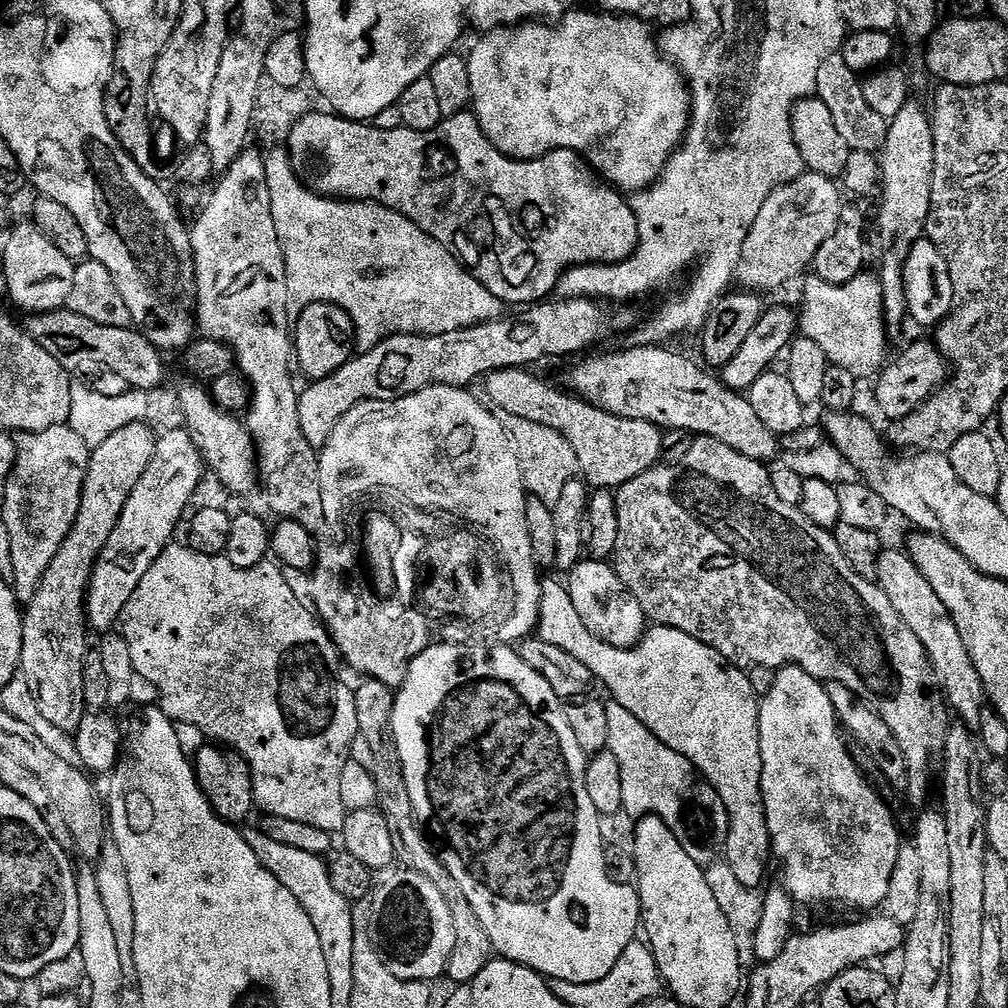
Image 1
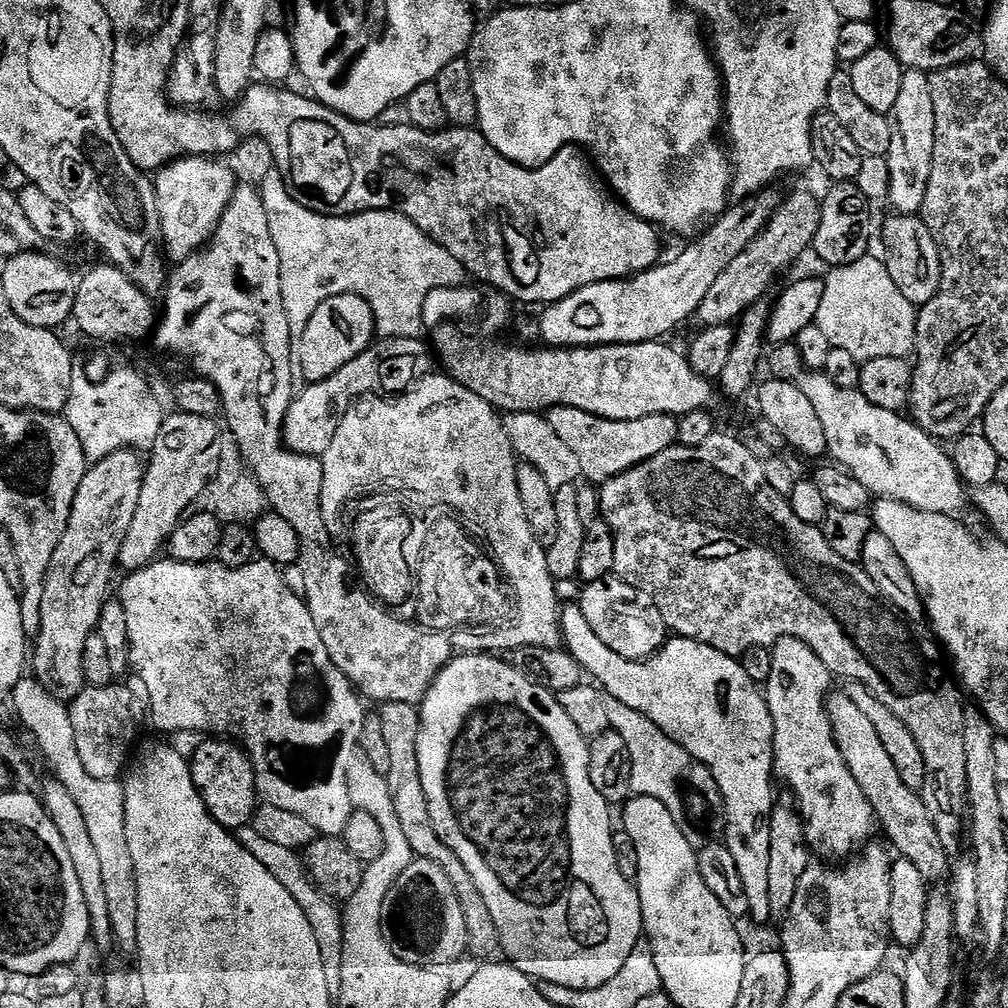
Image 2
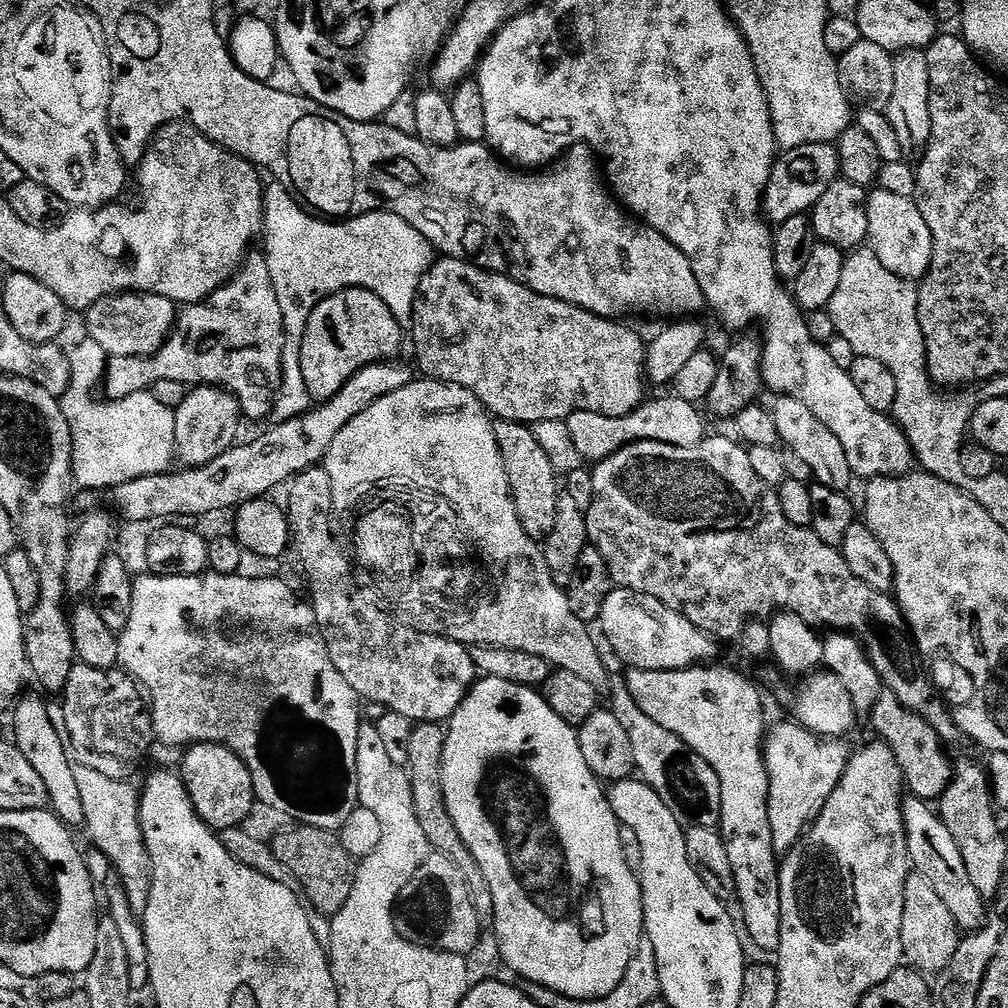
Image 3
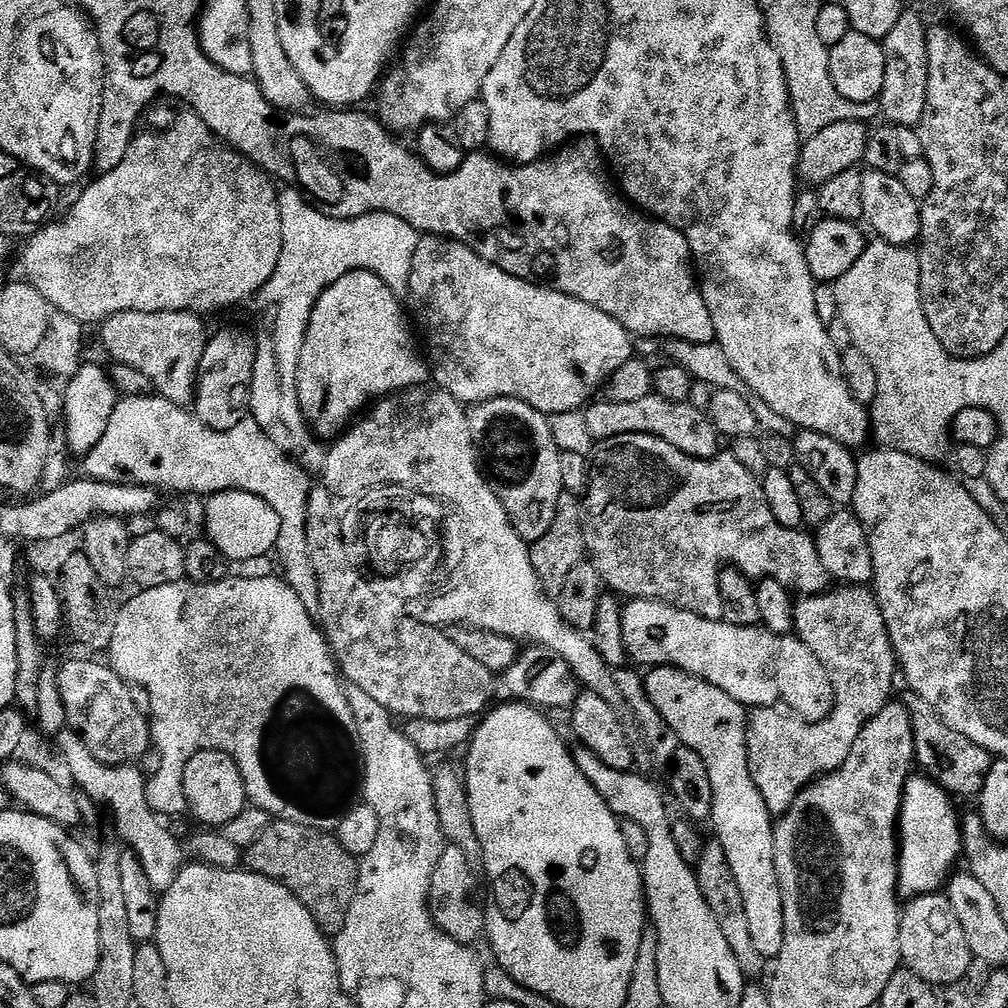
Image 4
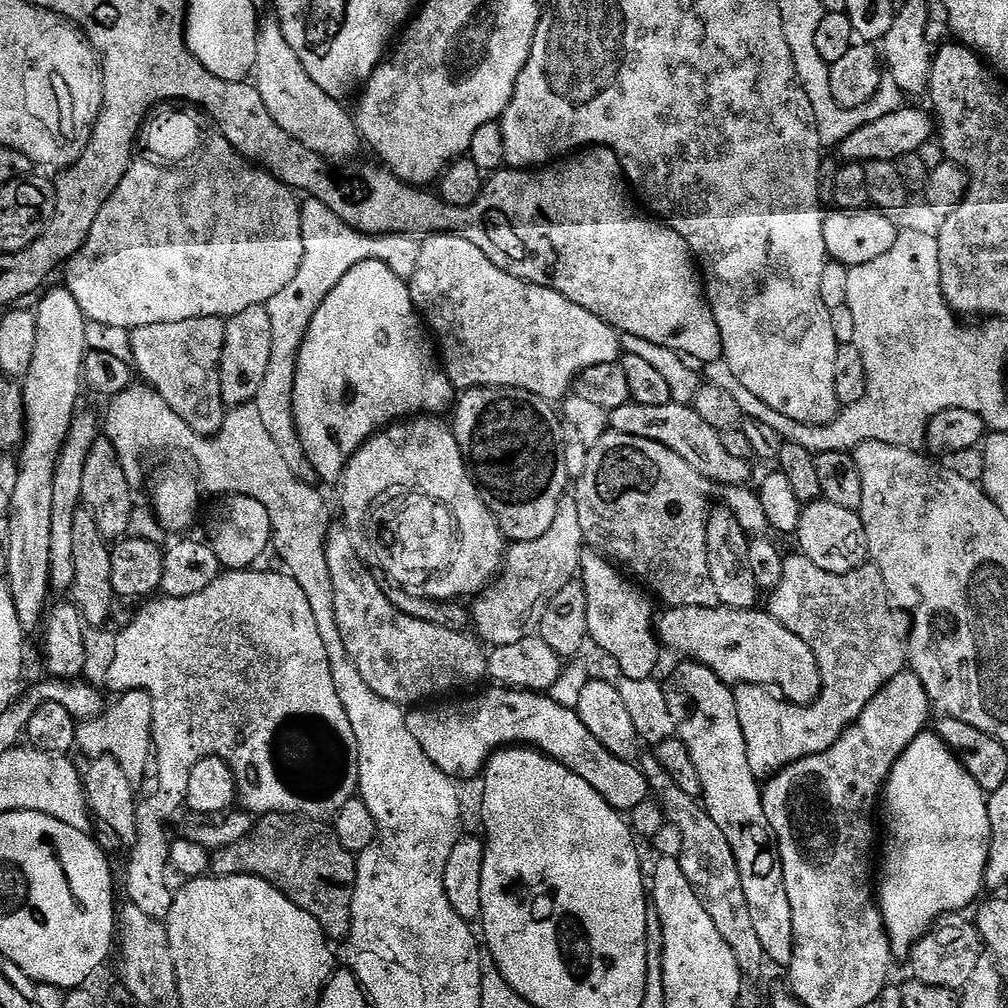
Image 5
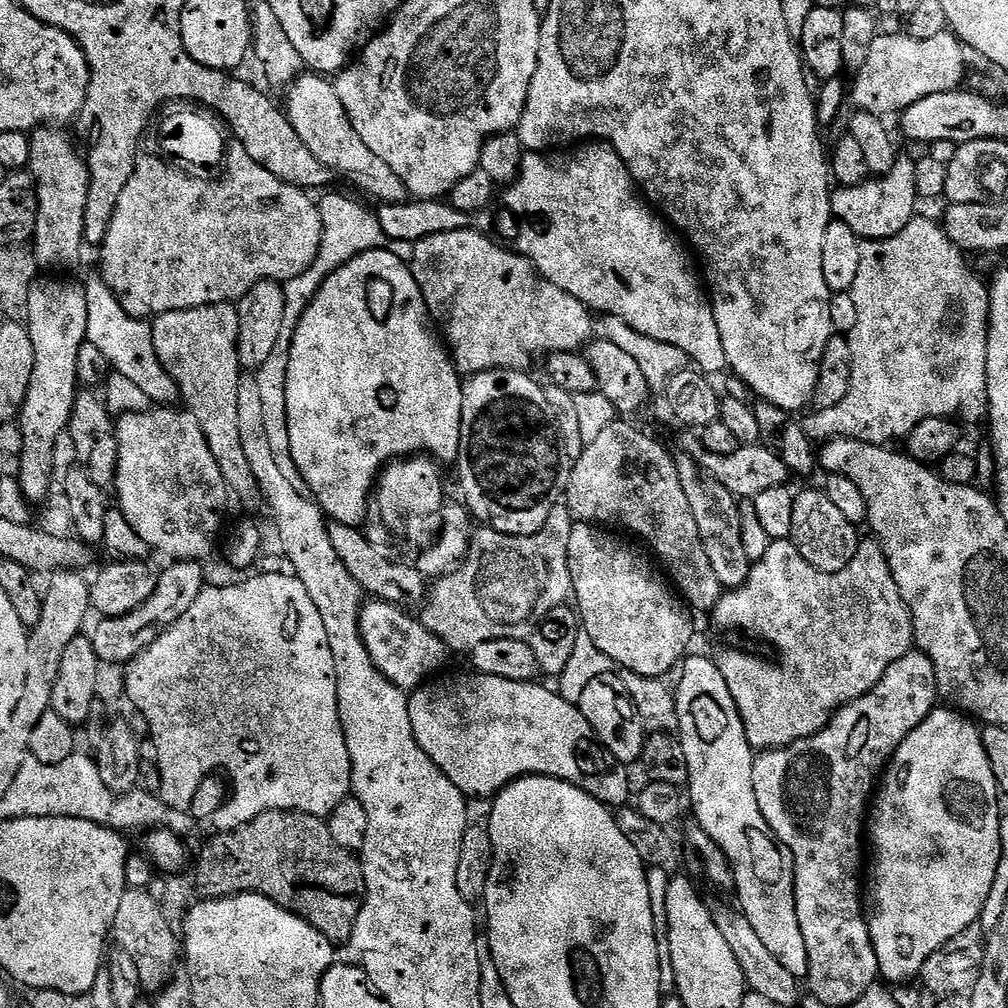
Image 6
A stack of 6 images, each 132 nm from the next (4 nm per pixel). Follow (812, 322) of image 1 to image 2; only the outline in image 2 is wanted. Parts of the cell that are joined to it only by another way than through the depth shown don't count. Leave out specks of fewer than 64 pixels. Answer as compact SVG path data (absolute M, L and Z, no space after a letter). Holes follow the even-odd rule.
M875 255L863 256L845 268L833 268L823 277L824 293L822 306L818 306L816 323L830 338L833 348L841 348L852 354L856 361L873 360L874 358L908 358L916 350L916 313L917 305L906 299L902 290L894 286L894 278L890 278L890 270L883 259L875 260Z

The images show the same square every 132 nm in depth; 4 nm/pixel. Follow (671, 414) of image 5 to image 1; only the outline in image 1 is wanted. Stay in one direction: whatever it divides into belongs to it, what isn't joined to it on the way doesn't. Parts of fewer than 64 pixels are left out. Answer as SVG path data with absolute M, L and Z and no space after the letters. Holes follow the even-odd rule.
M503 368L497 372L489 372L483 381L483 384L485 383L484 392L488 395L486 397L487 403L493 409L503 413L505 417L522 418L526 422L550 426L552 430L561 432L574 446L574 452L580 463L579 471L582 473L583 479L593 489L615 490L621 488L626 482L630 482L630 478L638 478L638 474L642 474L661 463L665 433L658 425L645 420L622 418L609 412L603 412L601 408L596 408L588 401L581 400L579 396L571 391L565 390L563 392L560 388L551 388L542 377L535 376L532 372L535 371L525 370L524 368Z

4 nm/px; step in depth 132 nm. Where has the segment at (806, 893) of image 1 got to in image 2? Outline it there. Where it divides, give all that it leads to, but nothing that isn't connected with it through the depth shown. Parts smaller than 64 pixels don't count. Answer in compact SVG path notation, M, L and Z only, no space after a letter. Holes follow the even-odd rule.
M782 638L771 653L766 699L774 722L775 775L788 783L787 791L794 797L804 821L807 843L813 849L821 848L828 856L851 857L873 839L872 831L877 831L878 821L872 803L862 794L862 786L854 782L854 774L850 774L850 766L846 766L830 726L827 703L834 677L822 658L798 638Z

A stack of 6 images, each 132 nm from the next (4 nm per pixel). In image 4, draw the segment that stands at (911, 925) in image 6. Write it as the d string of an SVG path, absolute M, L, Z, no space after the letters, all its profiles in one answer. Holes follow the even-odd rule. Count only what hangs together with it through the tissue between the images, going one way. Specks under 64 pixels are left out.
M913 774L904 787L904 801L900 807L900 887L901 897L924 896L927 892L940 892L947 885L950 875L957 867L956 859L961 859L964 851L964 833L961 813L956 813L953 797L936 781L923 774Z

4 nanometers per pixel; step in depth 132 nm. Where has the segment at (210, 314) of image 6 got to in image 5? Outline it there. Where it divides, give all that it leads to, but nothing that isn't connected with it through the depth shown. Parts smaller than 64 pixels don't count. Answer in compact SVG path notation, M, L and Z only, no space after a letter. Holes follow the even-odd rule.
M199 316L186 318L184 322L158 322L154 326L142 326L131 329L130 346L135 371L139 379L146 382L200 436L215 436L224 424L226 406L222 402L222 382L220 381L220 363L224 345L225 321L218 316Z

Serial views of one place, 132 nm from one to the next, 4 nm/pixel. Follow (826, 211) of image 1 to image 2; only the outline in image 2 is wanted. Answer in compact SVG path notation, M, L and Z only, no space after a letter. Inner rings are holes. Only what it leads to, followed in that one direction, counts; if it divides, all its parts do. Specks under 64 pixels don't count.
M796 192L785 199L772 215L772 220L722 274L718 274L710 294L702 298L702 306L697 310L695 319L701 320L704 328L719 324L732 324L739 321L748 308L763 301L771 290L772 283L779 278L804 251L812 248L820 225L821 201L815 200L808 192Z

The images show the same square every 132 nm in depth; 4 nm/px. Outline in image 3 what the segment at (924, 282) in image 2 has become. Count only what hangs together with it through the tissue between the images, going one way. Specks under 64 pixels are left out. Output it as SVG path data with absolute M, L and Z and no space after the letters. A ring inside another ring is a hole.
M877 187L868 193L866 218L870 222L867 243L878 262L882 262L890 274L900 276L903 280L923 280L932 269L932 235L915 199L902 198L902 194L890 194L890 190Z

